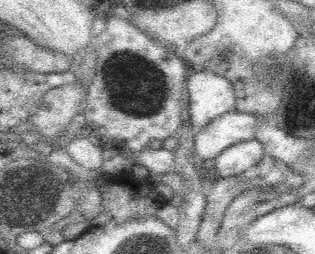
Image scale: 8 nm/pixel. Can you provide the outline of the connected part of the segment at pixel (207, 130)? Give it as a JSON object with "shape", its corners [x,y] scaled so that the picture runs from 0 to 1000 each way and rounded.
{"shape":[[[721,441],[632,512],[613,591],[651,638],[689,630],[714,583],[771,551],[810,551],[816,504],[822,472],[803,449]]]}

